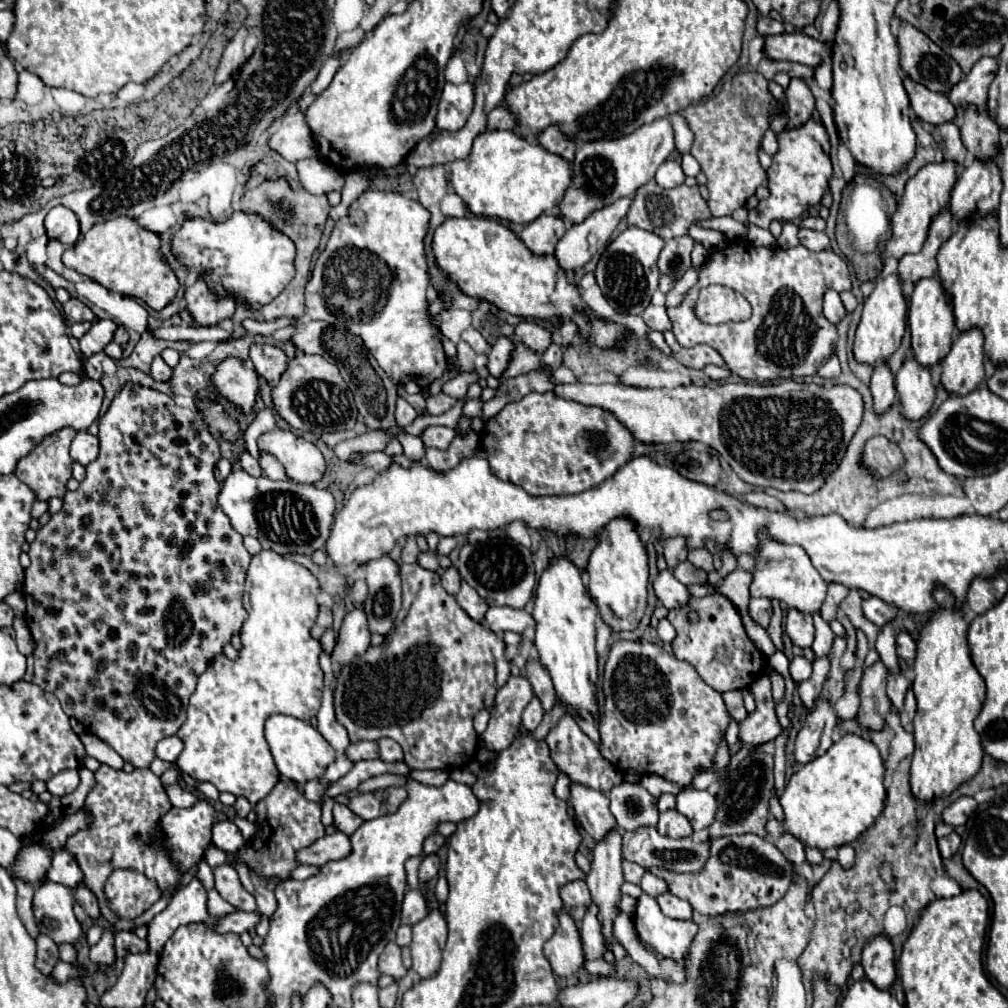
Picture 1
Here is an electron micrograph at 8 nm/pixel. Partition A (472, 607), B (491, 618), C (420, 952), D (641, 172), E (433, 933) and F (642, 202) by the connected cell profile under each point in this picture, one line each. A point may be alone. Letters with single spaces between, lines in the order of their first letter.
A
B
C E
D
F

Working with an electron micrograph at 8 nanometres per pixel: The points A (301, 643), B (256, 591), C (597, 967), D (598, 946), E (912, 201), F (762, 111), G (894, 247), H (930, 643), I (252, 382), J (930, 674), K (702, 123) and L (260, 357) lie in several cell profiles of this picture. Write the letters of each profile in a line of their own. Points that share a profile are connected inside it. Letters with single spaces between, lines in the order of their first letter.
A B
C
D
E G
F K
H J
I
L

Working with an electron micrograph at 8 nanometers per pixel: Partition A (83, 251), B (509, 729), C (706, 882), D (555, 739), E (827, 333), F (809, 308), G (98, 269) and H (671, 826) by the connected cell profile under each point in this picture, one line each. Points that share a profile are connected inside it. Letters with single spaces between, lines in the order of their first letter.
A G
B
C
D
E F
H

